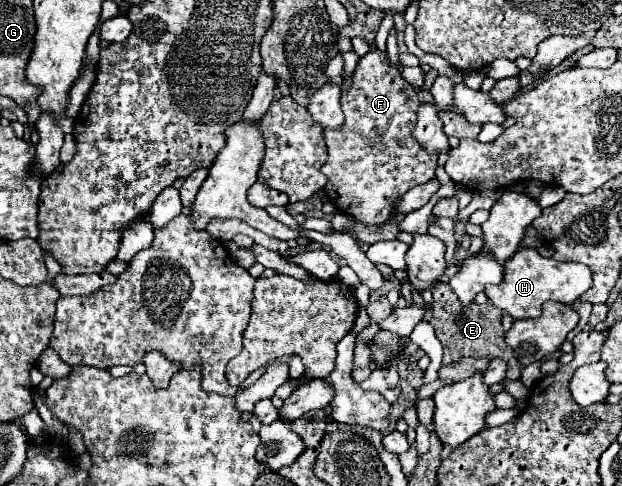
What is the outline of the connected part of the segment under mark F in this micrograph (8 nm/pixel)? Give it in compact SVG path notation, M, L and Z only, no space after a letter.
M370 49L358 61L352 75L352 85L342 93L342 113L346 117L344 125L340 129L324 129L328 145L328 161L322 167L324 175L328 177L324 193L338 211L354 217L364 225L386 223L394 211L396 201L400 201L400 197L408 189L434 177L434 171L438 167L438 153L424 153L424 147L412 137L418 107L420 99L416 95L416 89L400 77L398 67L390 65L384 51Z

